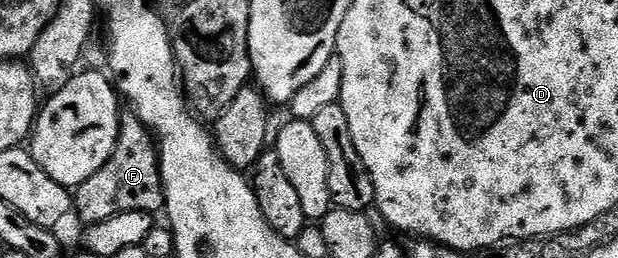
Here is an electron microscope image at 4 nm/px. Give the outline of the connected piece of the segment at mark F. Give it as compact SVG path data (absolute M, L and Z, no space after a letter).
M124 114L120 117L120 132L116 138L110 158L98 174L86 178L80 187L74 192L74 216L75 219L84 220L85 225L97 224L106 218L114 218L118 214L127 212L146 212L149 214L159 213L164 207L164 187L160 182L160 159L158 148L154 138L141 120L131 114Z

